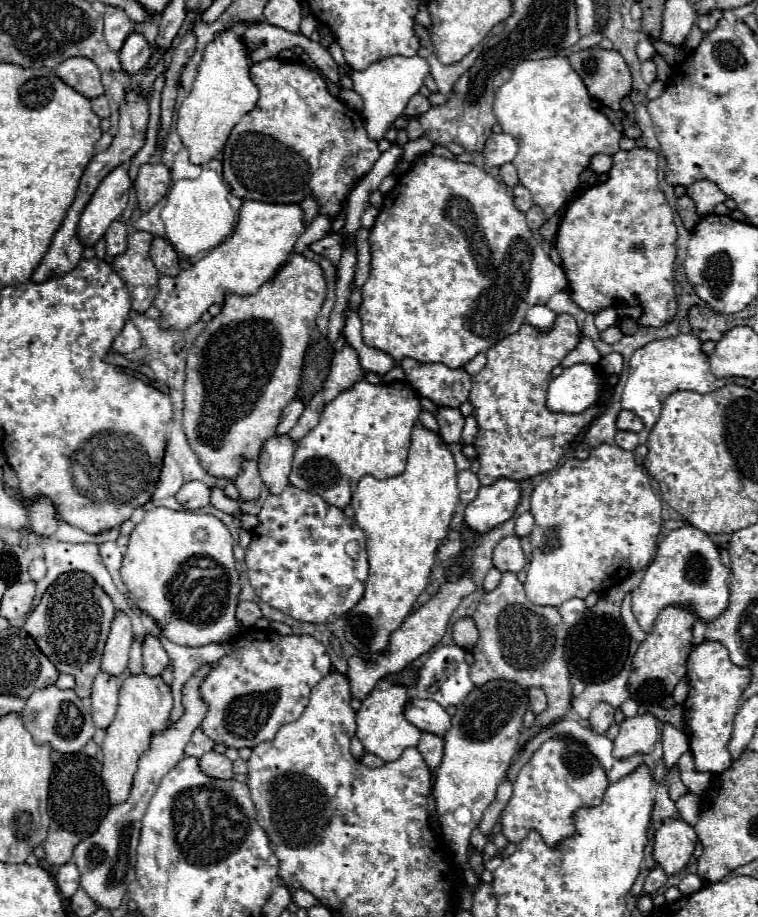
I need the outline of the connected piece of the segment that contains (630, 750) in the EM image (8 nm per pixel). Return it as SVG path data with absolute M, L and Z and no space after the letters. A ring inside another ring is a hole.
M642 713L620 723L620 733L614 739L614 757L630 757L636 753L652 753L658 741L658 719L652 713Z

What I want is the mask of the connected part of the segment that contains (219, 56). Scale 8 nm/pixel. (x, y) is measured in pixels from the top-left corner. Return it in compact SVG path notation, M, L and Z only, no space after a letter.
M222 29L206 45L204 57L198 65L196 81L190 95L184 99L178 111L178 135L184 147L190 153L190 161L204 165L216 155L220 155L232 127L240 121L242 115L252 111L258 103L258 87L250 79L250 53L244 39L234 29Z

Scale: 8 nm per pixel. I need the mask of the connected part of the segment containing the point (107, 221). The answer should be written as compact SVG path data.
M124 165L116 167L110 175L102 179L90 203L84 207L78 223L78 237L84 245L94 245L122 215L130 197L130 189L132 181Z

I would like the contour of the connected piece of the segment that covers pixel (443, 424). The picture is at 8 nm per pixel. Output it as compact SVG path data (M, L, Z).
M440 407L436 421L440 425L440 435L442 437L456 437L456 443L460 443L460 433L464 427L464 417L458 409L450 407Z

